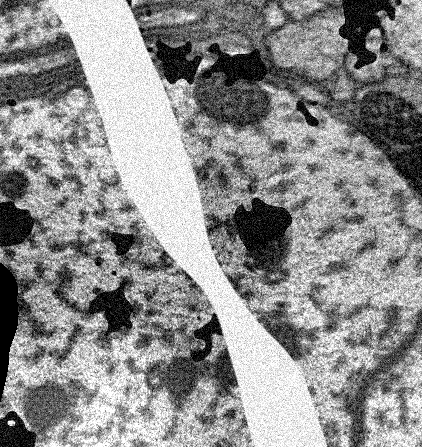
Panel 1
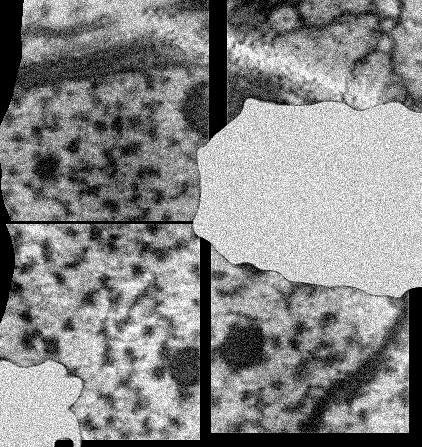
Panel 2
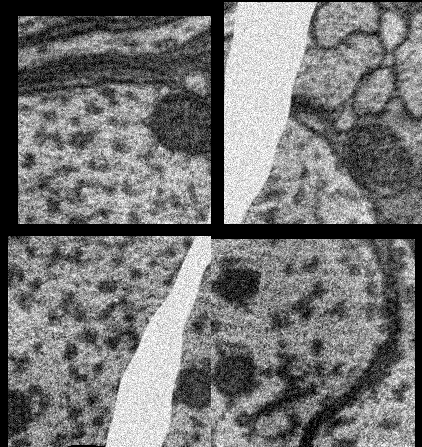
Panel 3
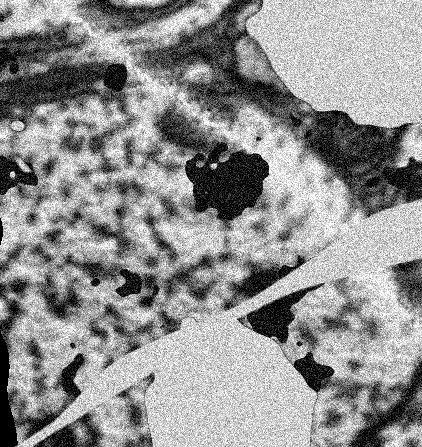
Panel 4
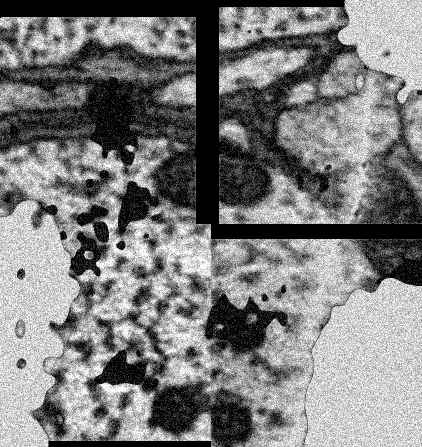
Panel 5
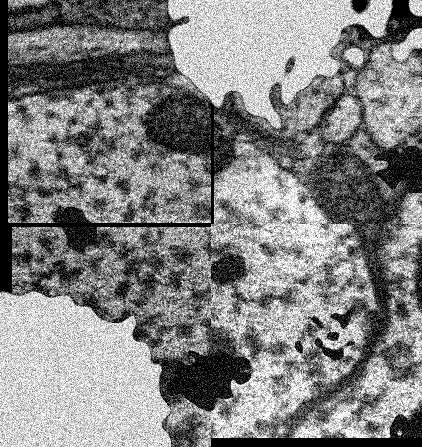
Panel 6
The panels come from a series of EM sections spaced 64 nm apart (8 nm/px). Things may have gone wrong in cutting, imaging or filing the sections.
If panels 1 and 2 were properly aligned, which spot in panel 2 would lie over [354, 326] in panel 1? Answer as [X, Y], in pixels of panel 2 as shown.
[319, 339]

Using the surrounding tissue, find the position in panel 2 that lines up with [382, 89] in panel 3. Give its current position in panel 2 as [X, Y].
[379, 76]

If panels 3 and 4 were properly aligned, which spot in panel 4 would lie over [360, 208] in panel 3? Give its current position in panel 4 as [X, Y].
[333, 189]

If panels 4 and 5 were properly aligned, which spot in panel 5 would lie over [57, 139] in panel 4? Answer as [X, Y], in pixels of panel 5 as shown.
[53, 176]

